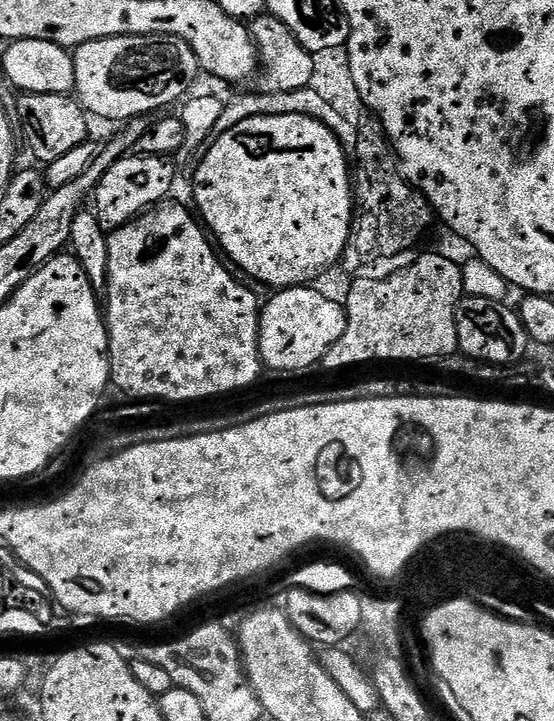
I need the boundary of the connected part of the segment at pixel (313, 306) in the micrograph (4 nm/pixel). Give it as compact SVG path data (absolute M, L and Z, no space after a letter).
M297 286L295 288L279 289L267 301L263 301L260 310L260 359L265 369L273 368L276 372L300 372L303 368L319 365L324 355L342 338L346 330L348 313L345 305L331 300L324 292L319 292L316 286Z

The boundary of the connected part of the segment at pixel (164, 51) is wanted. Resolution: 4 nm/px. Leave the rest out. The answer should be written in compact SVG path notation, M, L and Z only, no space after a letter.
M115 36L91 40L75 49L72 61L76 79L74 92L85 112L93 117L101 116L104 120L120 120L119 122L144 118L149 115L147 112L156 112L175 100L183 101L193 91L191 88L196 75L201 75L202 72L194 50L190 50L190 46L177 36Z

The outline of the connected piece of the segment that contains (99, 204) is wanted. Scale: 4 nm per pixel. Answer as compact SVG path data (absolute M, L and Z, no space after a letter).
M129 154L114 162L110 170L96 183L94 189L94 213L105 230L115 230L141 216L149 208L169 199L168 191L172 188L172 179L176 172L169 161L162 156L138 156Z

